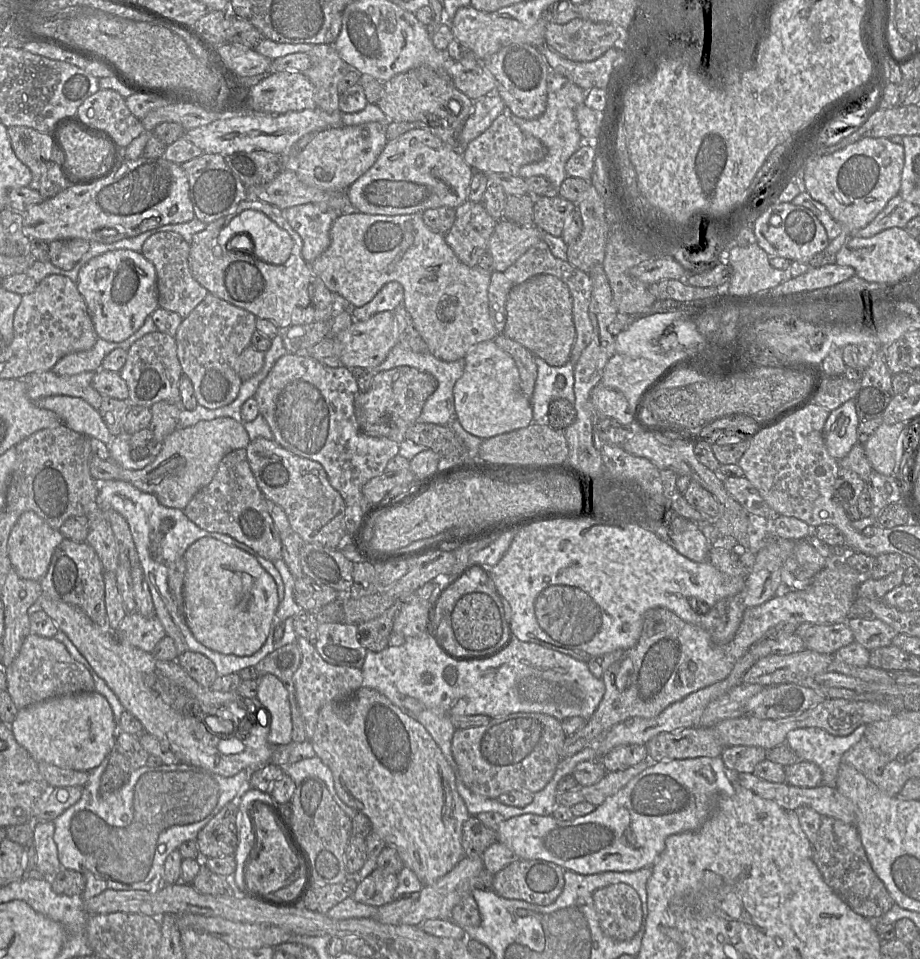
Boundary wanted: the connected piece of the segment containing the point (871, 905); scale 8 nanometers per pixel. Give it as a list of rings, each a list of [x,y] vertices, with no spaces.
[[[822,817],[817,840],[812,846],[812,860],[824,882],[857,914],[875,920],[895,904],[884,883],[874,872],[854,824]]]

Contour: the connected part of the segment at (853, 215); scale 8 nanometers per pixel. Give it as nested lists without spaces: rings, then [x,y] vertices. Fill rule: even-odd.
[[[885,137],[863,138],[831,155],[814,158],[805,163],[804,183],[806,191],[814,200],[826,206],[842,229],[841,233],[829,242],[825,249],[827,253],[837,255],[841,247],[850,238],[856,236],[858,230],[867,226],[884,209],[888,201],[899,194],[903,166],[904,147]]]

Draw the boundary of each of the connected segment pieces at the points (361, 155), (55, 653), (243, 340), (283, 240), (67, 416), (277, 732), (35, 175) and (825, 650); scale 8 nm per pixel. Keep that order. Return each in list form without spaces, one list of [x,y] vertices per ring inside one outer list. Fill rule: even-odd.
[[[370,122],[357,126],[341,126],[314,134],[297,156],[293,170],[299,180],[326,191],[347,191],[376,162],[387,144],[387,125]]]
[[[33,633],[25,638],[17,657],[3,670],[7,679],[6,691],[18,710],[52,697],[95,690],[88,669],[76,661],[61,642]]]
[[[208,293],[189,316],[182,320],[174,336],[177,356],[182,374],[187,376],[193,385],[198,405],[211,410],[218,409],[230,404],[237,398],[242,380],[235,369],[235,363],[243,350],[251,345],[251,337],[256,331],[257,319],[252,313]]]
[[[245,210],[236,215],[227,226],[225,226],[215,239],[220,245],[221,251],[236,250],[251,253],[259,260],[272,265],[284,264],[291,255],[293,241],[289,234],[280,229],[266,215],[255,210]],[[234,242],[242,242],[244,248],[234,245]]]
[[[54,395],[34,402],[37,406],[58,414],[63,423],[74,431],[111,445],[114,436],[109,432],[99,410],[85,400],[66,395]]]
[[[272,674],[258,680],[256,698],[269,717],[268,742],[272,745],[288,745],[292,742],[292,718],[288,692],[282,682]]]
[[[19,125],[7,129],[17,157],[32,172],[29,187],[37,190],[45,199],[64,190],[67,185],[53,156],[52,139],[49,133]]]
[[[847,621],[836,624],[802,623],[793,634],[803,640],[805,649],[821,654],[835,653],[854,642],[853,632]]]

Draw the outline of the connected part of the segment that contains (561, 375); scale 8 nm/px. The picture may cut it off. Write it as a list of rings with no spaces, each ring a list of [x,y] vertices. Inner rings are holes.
[[[535,356],[537,379],[530,400],[533,422],[548,425],[548,410],[552,401],[564,398],[572,404],[574,394],[574,364],[568,362],[563,366],[550,366],[542,358]]]

